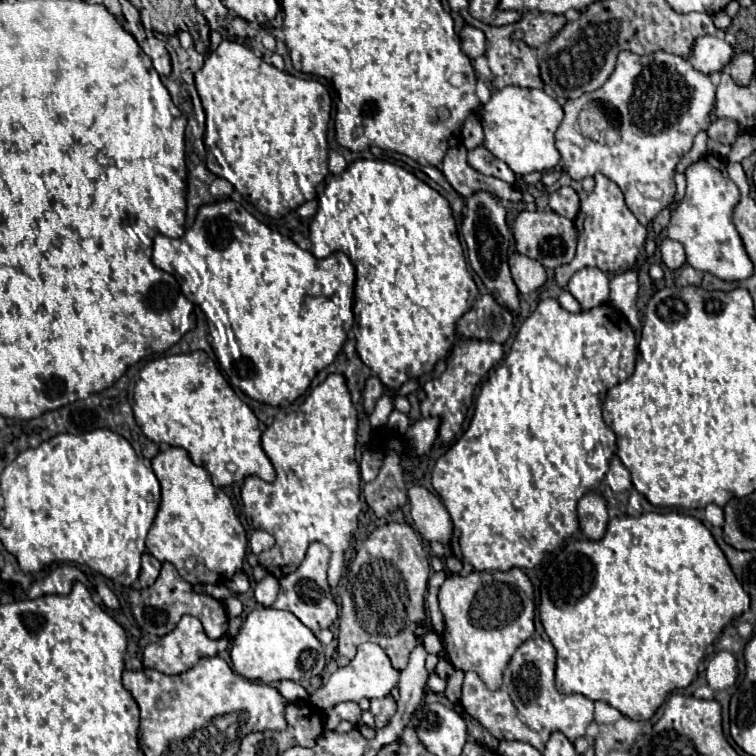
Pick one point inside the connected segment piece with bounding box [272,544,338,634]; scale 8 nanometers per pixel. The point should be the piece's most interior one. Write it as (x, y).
(305, 592)

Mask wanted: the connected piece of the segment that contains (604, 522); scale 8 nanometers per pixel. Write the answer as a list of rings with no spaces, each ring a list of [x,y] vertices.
[[[596,492],[584,494],[578,502],[578,522],[588,540],[600,540],[608,526],[606,500]]]

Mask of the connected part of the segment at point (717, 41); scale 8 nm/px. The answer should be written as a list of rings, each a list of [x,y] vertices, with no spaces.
[[[702,36],[700,40],[696,40],[688,60],[696,70],[704,74],[714,74],[722,72],[728,66],[732,54],[734,50],[726,40],[718,36]]]

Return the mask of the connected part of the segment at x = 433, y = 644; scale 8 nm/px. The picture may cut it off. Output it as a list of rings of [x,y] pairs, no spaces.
[[[429,631],[423,638],[423,646],[429,654],[438,654],[442,649],[442,643],[438,634]]]

